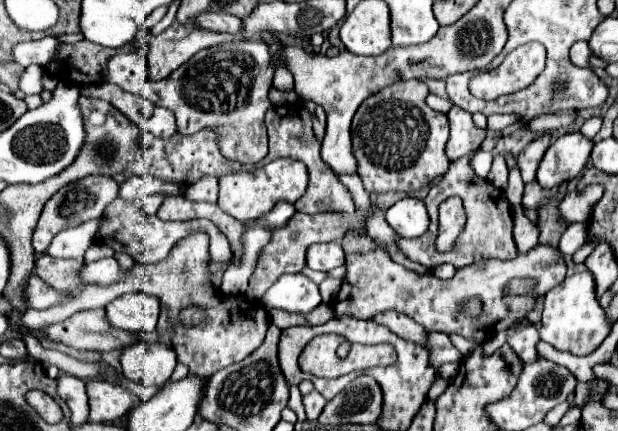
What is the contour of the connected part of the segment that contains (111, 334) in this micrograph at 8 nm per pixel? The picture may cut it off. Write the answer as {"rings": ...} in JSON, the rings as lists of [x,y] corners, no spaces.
{"rings":[[[104,308],[84,310],[46,328],[46,336],[78,350],[116,350],[138,342],[138,334],[116,330],[108,324]]]}

